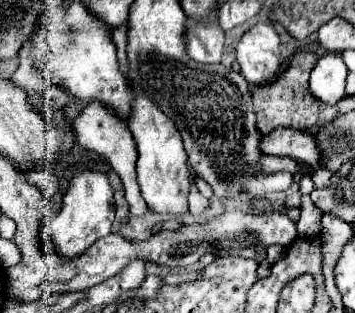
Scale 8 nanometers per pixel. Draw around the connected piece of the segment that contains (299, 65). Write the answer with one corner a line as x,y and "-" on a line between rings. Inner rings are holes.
298,51
298,53
294,53
288,69
274,83
274,87
264,85
264,87
254,87
252,89
258,127
264,135
272,133
276,127
292,127
292,129
302,129
304,131
304,129
310,129
310,127
316,125
318,115
320,115
320,101
308,89
310,71
314,69
316,61
318,61
316,53

